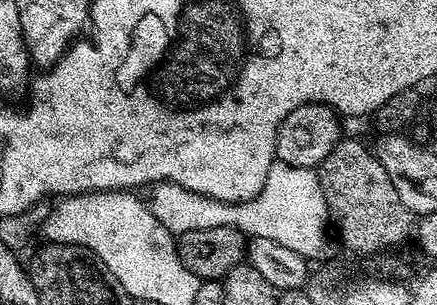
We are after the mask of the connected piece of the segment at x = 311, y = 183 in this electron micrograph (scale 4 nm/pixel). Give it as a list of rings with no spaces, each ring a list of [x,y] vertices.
[[[273,165],[272,173],[262,184],[261,203],[256,223],[260,238],[274,240],[274,244],[303,247],[303,242],[324,242],[330,234],[330,219],[326,196],[322,196],[320,175],[315,169],[294,168],[290,165]]]

